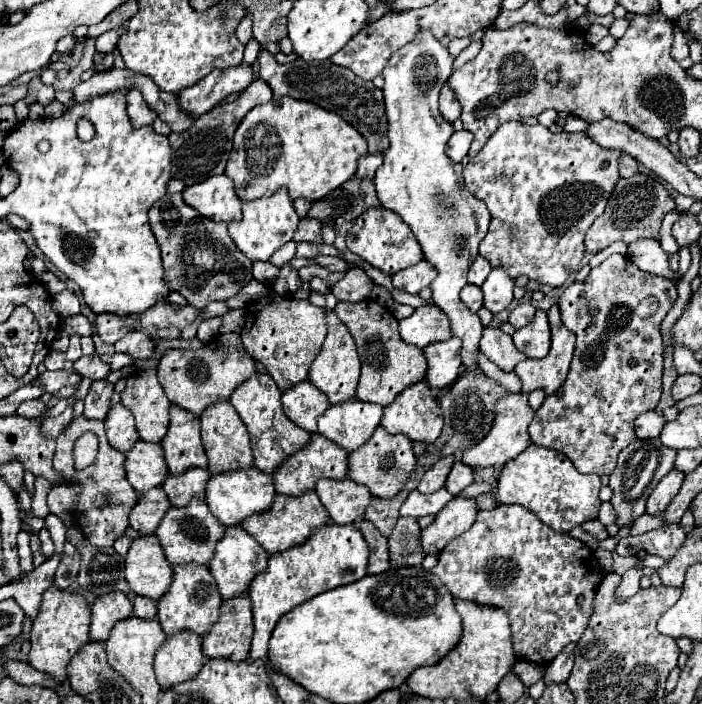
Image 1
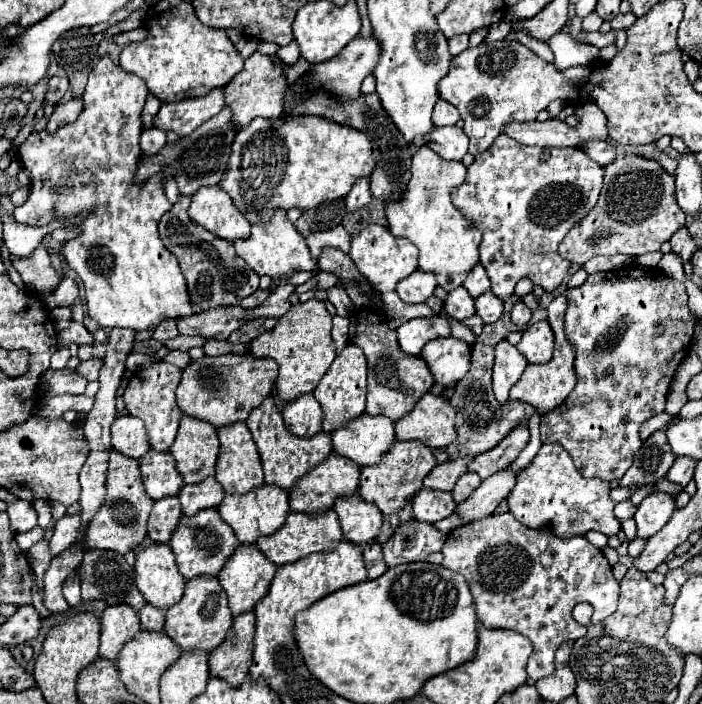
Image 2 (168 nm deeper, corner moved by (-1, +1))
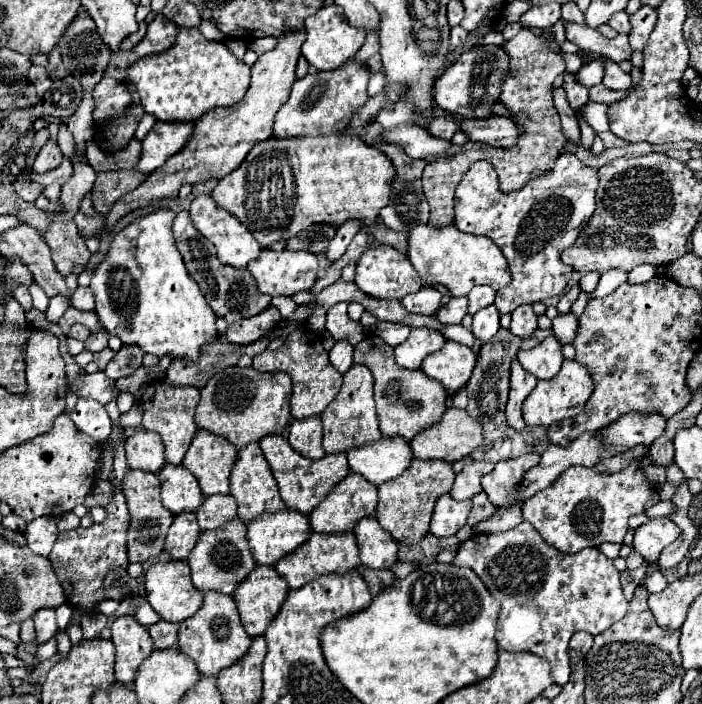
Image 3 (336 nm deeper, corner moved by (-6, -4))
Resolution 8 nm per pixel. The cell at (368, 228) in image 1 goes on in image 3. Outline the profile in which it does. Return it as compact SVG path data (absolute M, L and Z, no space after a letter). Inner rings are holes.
M378 245L370 247L364 251L356 263L356 285L370 297L380 297L380 299L402 299L408 293L414 293L422 287L422 281L408 261L408 257L400 251L396 251L390 245Z

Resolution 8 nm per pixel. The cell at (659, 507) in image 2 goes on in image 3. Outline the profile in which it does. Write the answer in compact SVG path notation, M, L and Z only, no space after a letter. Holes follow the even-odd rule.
M654 517L648 523L640 525L634 535L634 549L648 561L654 563L660 557L660 551L678 537L680 529L668 517Z

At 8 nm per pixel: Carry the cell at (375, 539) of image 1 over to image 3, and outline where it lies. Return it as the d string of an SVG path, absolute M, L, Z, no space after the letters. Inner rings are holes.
M364 567L362 569L362 577L366 579L370 593L376 595L382 587L386 587L386 585L392 583L394 573L390 569L370 569L370 567Z

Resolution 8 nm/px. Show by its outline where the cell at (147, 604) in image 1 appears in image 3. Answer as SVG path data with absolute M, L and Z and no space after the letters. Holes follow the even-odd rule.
M160 619L152 627L148 627L148 633L150 633L156 649L174 647L176 645L176 631L178 631L178 623L170 623L164 619Z

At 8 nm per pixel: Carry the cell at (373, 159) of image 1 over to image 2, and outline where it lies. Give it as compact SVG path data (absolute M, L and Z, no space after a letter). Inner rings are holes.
M361 178L353 186L353 190L347 194L347 198L345 198L345 210L347 210L347 214L353 214L353 212L361 210L363 206L367 206L367 202L371 202L369 180L367 178Z

